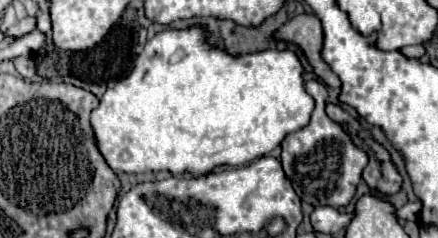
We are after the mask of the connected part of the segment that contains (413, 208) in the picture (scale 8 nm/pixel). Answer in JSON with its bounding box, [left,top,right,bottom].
[394,201,420,221]

